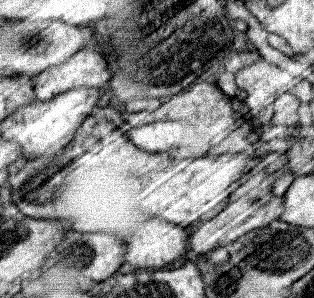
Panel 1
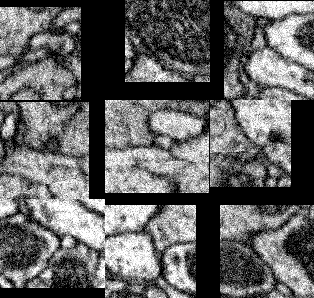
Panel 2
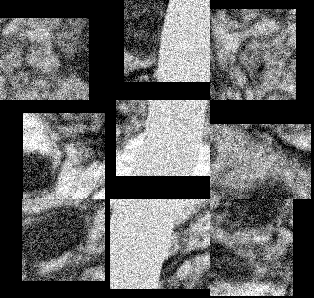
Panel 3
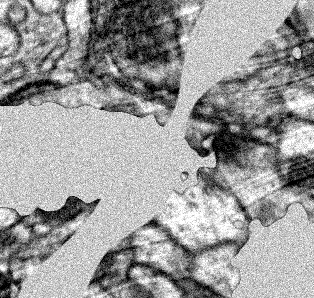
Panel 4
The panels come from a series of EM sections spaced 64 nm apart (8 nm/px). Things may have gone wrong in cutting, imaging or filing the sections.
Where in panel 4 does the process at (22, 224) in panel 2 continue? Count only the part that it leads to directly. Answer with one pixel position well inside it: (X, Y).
(0, 246)

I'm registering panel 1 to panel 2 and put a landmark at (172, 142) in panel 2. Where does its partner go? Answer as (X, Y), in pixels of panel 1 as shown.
(159, 152)

